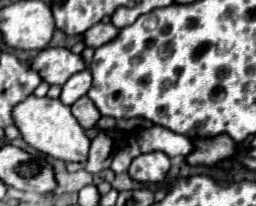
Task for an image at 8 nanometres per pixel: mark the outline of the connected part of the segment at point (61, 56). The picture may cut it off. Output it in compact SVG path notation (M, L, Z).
M60 47L42 49L34 59L28 61L28 65L30 69L38 71L42 81L46 81L48 85L64 85L70 75L86 67L80 55L74 55L72 51Z

